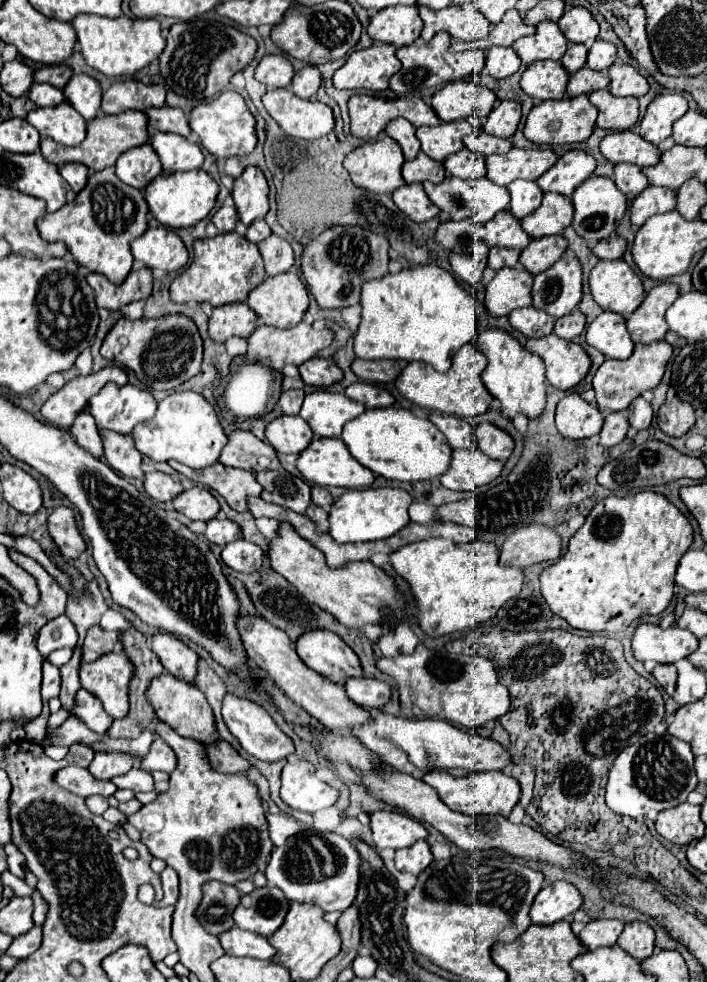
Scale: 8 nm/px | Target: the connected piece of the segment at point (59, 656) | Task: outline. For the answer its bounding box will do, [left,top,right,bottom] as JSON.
[48,647,72,667]

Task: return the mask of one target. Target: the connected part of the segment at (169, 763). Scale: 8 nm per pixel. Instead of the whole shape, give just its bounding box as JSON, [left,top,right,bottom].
[140,739,176,773]

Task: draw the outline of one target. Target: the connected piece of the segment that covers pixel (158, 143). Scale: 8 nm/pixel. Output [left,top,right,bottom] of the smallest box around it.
[152,133,204,171]

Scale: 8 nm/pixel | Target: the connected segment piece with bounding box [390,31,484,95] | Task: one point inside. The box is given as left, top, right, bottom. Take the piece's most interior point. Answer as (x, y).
(424, 65)

